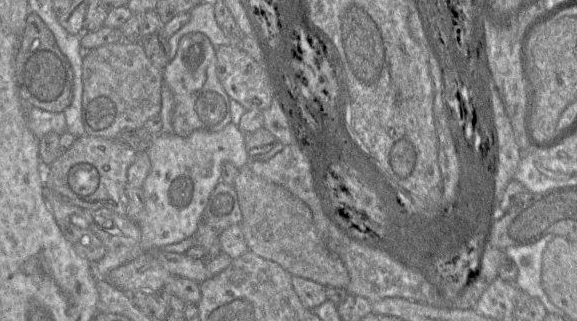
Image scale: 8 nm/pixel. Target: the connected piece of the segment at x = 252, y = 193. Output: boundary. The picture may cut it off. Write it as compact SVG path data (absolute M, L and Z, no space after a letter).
M250 167L238 169L233 187L242 211L240 224L248 249L276 262L292 276L310 279L324 287L346 289L350 283L348 270L325 245L310 208L286 188L256 175Z

